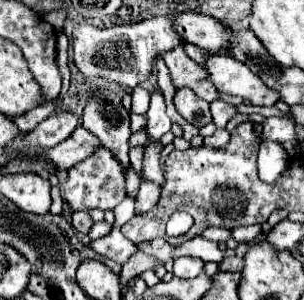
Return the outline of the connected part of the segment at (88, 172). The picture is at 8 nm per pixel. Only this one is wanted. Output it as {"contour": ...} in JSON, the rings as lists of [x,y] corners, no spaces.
{"contour":[[[98,149],[90,159],[74,165],[68,171],[68,181],[64,185],[64,199],[72,207],[72,211],[88,211],[88,209],[114,209],[118,203],[126,199],[126,175],[122,171],[122,163],[110,155],[106,149]]]}

